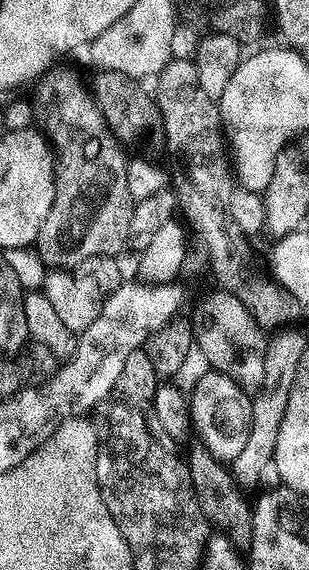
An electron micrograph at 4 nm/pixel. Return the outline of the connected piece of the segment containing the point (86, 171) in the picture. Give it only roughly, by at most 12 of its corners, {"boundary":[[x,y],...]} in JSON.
{"boundary":[[87,81],[32,89],[55,158],[35,242],[50,270],[124,254],[130,158]]}

